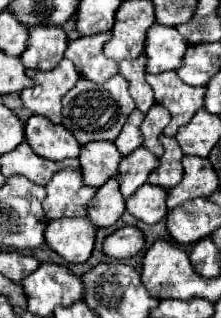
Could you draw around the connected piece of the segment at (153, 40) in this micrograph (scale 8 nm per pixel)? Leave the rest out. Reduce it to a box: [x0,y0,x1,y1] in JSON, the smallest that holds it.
[146,24,184,74]

